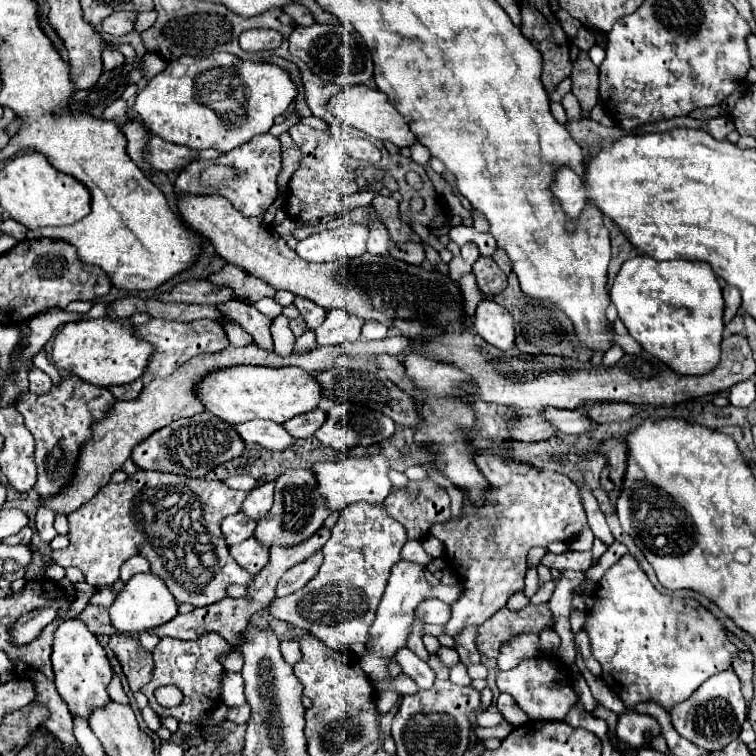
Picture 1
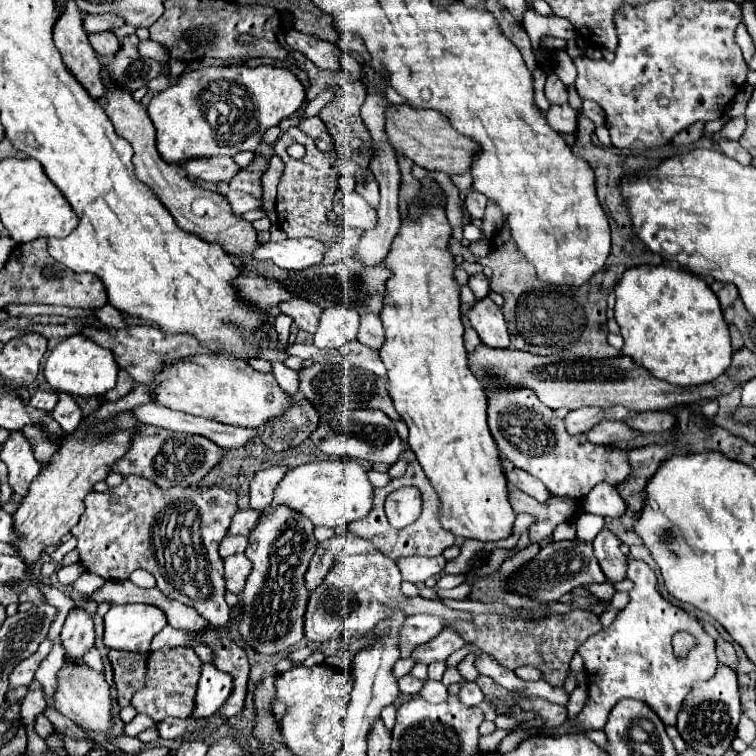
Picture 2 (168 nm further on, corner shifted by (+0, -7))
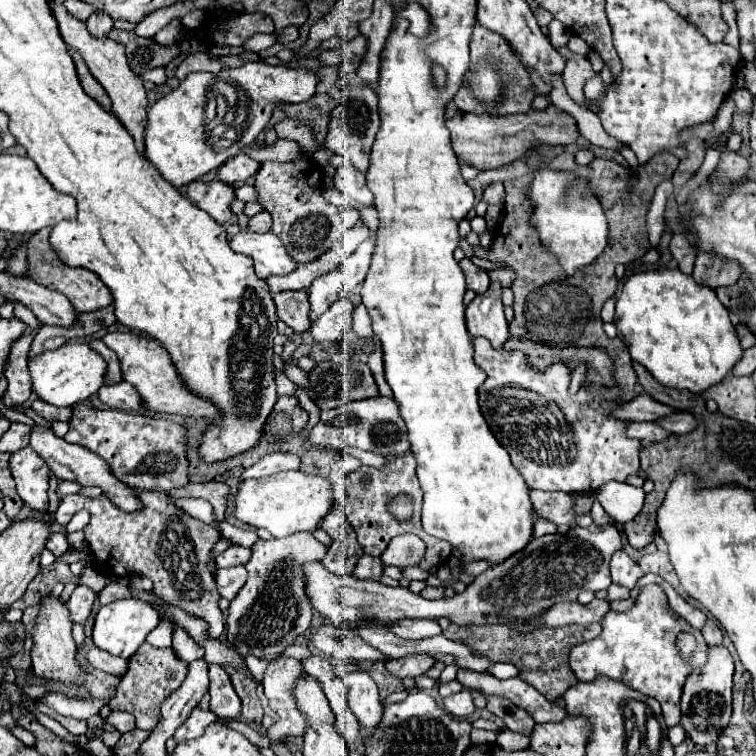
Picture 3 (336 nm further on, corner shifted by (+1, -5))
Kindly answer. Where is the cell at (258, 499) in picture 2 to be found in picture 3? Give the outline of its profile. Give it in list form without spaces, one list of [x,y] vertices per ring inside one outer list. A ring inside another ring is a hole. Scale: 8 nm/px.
[[[268,453],[264,455],[258,463],[254,463],[252,467],[248,467],[242,473],[242,479],[246,477],[258,477],[258,475],[272,475],[278,471],[290,471],[290,469],[298,469],[300,465],[300,457],[292,453]]]

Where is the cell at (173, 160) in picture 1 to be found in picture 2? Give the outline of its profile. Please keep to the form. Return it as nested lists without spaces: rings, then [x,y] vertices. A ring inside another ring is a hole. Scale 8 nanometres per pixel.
[[[199,157],[199,159],[185,159],[181,163],[187,177],[191,181],[203,179],[203,181],[227,181],[231,179],[239,167],[233,163],[231,157]]]

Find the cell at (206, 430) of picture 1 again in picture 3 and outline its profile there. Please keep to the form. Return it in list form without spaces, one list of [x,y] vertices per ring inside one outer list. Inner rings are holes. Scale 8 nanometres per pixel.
[[[74,405],[70,429],[64,435],[68,443],[84,445],[108,461],[112,473],[132,489],[170,491],[188,483],[188,461],[184,451],[182,425],[146,415],[132,415],[116,409],[94,409],[90,405]]]

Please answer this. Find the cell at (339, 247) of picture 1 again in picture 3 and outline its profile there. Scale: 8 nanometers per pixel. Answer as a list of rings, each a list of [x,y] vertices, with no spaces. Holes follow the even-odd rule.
[[[240,231],[230,239],[230,247],[236,253],[250,255],[254,261],[256,275],[264,281],[270,275],[286,275],[296,269],[294,261],[288,257],[286,249],[282,249],[282,241],[278,241],[278,237],[274,237],[274,233]]]

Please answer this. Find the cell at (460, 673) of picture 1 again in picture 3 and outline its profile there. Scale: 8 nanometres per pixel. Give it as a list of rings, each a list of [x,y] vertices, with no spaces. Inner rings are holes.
[[[462,689],[454,697],[446,697],[444,699],[444,709],[454,717],[468,717],[468,715],[472,715],[476,711],[472,695],[470,695],[468,689]]]

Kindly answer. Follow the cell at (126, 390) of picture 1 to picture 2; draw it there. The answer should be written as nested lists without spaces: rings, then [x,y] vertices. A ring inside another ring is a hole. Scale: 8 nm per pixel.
[[[121,371],[121,373],[119,373],[119,379],[117,379],[117,385],[115,385],[111,391],[107,391],[103,397],[105,397],[107,401],[117,401],[117,399],[125,397],[131,389],[133,389],[133,379],[131,379],[131,375],[127,375],[127,371]]]

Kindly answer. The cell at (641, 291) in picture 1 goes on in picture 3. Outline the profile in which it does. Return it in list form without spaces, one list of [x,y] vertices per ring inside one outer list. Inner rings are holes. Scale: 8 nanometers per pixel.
[[[660,269],[660,271],[648,271],[648,273],[638,273],[638,275],[632,275],[628,277],[628,281],[624,283],[624,289],[618,297],[618,303],[616,303],[616,317],[614,317],[614,325],[618,327],[618,335],[622,337],[622,341],[626,343],[630,355],[634,361],[638,361],[640,365],[644,365],[652,375],[654,379],[658,379],[662,385],[666,387],[674,387],[674,389],[688,389],[690,393],[702,393],[706,391],[708,387],[716,385],[718,381],[722,381],[730,371],[732,367],[742,359],[742,347],[740,347],[740,341],[738,341],[738,335],[736,335],[736,329],[734,325],[730,323],[730,317],[728,317],[728,309],[720,303],[720,299],[716,297],[716,293],[710,289],[710,287],[704,287],[704,285],[698,285],[692,275],[684,275],[680,269]]]

